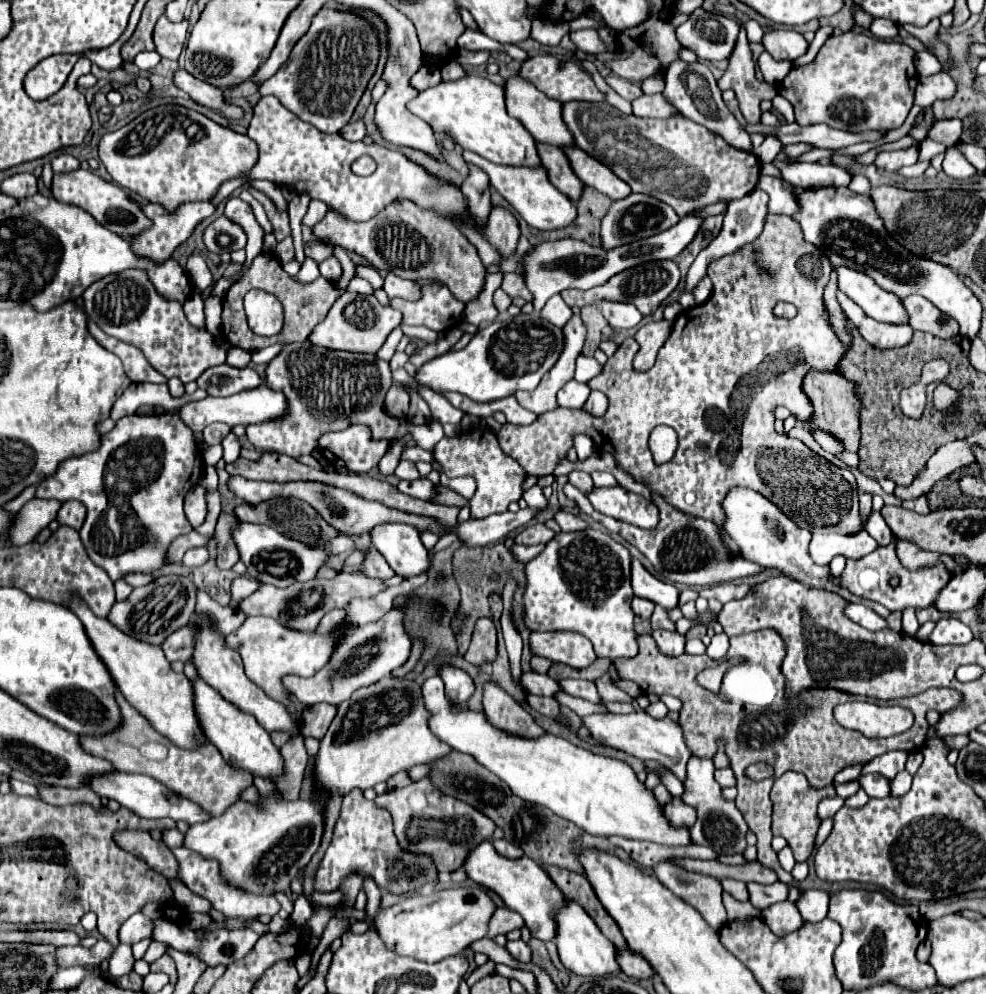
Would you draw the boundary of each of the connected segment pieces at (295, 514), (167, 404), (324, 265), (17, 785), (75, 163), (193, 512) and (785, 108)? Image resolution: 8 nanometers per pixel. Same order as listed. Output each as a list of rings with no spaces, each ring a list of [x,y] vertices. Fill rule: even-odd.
[[[277,496],[277,498],[271,498],[271,500],[259,502],[255,506],[239,504],[239,506],[235,506],[235,516],[241,522],[269,524],[277,532],[283,532],[285,536],[291,536],[295,540],[303,540],[307,544],[321,544],[323,540],[329,540],[329,536],[335,536],[335,528],[329,526],[313,506],[309,506],[307,502],[303,502],[299,498],[281,498],[281,496]]]
[[[133,382],[115,402],[111,410],[111,418],[117,422],[119,418],[137,412],[141,406],[163,406],[169,412],[181,410],[187,402],[201,400],[208,396],[203,390],[195,390],[193,394],[183,394],[179,398],[173,398],[169,394],[167,384],[154,384],[149,382]]]
[[[329,256],[327,260],[323,260],[323,262],[319,264],[319,272],[321,272],[323,278],[335,282],[335,280],[341,278],[341,264],[339,264],[339,260],[337,260],[335,256]]]
[[[9,778],[9,784],[11,784],[11,790],[13,790],[17,796],[31,796],[31,798],[41,800],[39,790],[37,790],[35,786],[25,784],[25,782],[21,782],[21,780],[15,780],[15,778]]]
[[[59,154],[53,158],[53,172],[71,172],[79,168],[79,160],[71,154]]]
[[[195,486],[191,492],[187,492],[185,514],[193,528],[203,524],[203,520],[207,516],[207,500],[205,500],[205,490],[201,486]]]
[[[775,96],[773,98],[773,106],[775,106],[775,110],[785,118],[785,122],[795,122],[795,116],[793,116],[793,108],[791,108],[791,104],[787,104],[787,100],[783,100],[783,96]]]

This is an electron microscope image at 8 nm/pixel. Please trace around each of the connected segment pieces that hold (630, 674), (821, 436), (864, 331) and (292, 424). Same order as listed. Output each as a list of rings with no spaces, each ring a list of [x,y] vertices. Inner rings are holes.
[[[763,630],[763,632],[751,632],[751,634],[731,638],[727,658],[743,656],[745,662],[729,668],[723,678],[721,694],[727,700],[721,700],[717,694],[711,694],[709,690],[701,688],[695,680],[697,672],[709,666],[707,654],[703,656],[681,654],[677,658],[671,658],[659,652],[653,636],[639,636],[639,656],[615,660],[615,670],[623,680],[637,682],[645,694],[649,692],[655,692],[657,696],[671,694],[683,702],[681,726],[687,736],[687,744],[695,756],[713,758],[717,752],[717,738],[723,736],[727,740],[725,754],[729,758],[731,770],[737,780],[737,790],[739,790],[735,802],[737,802],[737,808],[743,812],[749,828],[757,836],[757,850],[759,850],[757,860],[769,866],[771,870],[775,870],[783,884],[791,884],[793,876],[781,868],[777,860],[777,852],[771,848],[773,804],[769,799],[769,790],[775,778],[779,778],[787,770],[795,770],[805,774],[811,786],[823,788],[823,786],[831,786],[835,774],[841,772],[843,768],[855,766],[855,764],[865,766],[867,762],[881,756],[883,752],[921,750],[929,728],[925,714],[929,710],[939,710],[941,714],[949,712],[951,708],[955,708],[955,704],[959,704],[959,692],[953,692],[951,688],[927,688],[917,696],[901,698],[901,700],[884,702],[870,699],[872,703],[878,705],[902,705],[909,708],[915,716],[915,724],[899,736],[893,736],[887,740],[867,740],[861,732],[843,728],[833,718],[833,708],[837,704],[851,702],[851,700],[869,700],[866,697],[835,692],[835,690],[811,690],[811,692],[803,692],[803,696],[797,696],[795,700],[789,700],[789,702],[783,700],[783,674],[779,672],[779,664],[783,662],[783,652],[785,652],[783,640],[779,638],[777,632]],[[755,762],[771,764],[775,770],[773,778],[764,779],[763,782],[751,782],[749,778],[745,778],[743,770]]]
[[[817,430],[813,436],[815,436],[815,440],[817,440],[817,442],[827,450],[827,452],[843,452],[839,440],[833,438],[831,434],[825,434],[825,432],[819,432],[819,430]]]
[[[841,290],[837,292],[837,302],[847,314],[847,318],[857,326],[859,334],[879,346],[879,348],[899,348],[901,344],[907,344],[911,340],[913,328],[909,324],[887,324],[887,322],[877,322],[869,318],[849,296],[845,296]]]
[[[305,340],[301,344],[285,346],[281,350],[281,354],[269,362],[265,376],[267,376],[267,386],[269,388],[275,388],[275,390],[283,392],[287,396],[287,400],[291,400],[291,416],[287,416],[287,420],[273,420],[271,424],[247,426],[247,438],[255,446],[255,450],[277,452],[277,454],[287,454],[291,458],[299,458],[299,456],[309,454],[317,446],[317,440],[323,432],[345,430],[351,424],[367,424],[373,430],[375,438],[387,438],[387,440],[401,438],[407,432],[411,432],[417,446],[423,448],[423,450],[429,450],[429,452],[435,448],[435,445],[443,437],[443,428],[435,420],[429,420],[421,426],[415,426],[409,420],[391,418],[391,416],[385,414],[383,400],[385,400],[387,390],[391,388],[391,370],[389,370],[389,364],[385,360],[379,360],[375,354],[335,352],[335,350],[327,350],[327,348],[315,348],[313,344],[309,344],[309,340]]]

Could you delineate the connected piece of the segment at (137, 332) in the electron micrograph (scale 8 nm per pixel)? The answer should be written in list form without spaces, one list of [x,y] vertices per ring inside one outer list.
[[[129,268],[119,274],[105,276],[91,284],[81,298],[89,320],[95,320],[105,334],[137,346],[149,364],[165,378],[175,376],[187,384],[197,380],[207,368],[225,364],[231,344],[227,340],[217,344],[213,334],[209,334],[205,328],[193,326],[183,314],[183,304],[163,298],[151,284],[147,272],[141,268]]]

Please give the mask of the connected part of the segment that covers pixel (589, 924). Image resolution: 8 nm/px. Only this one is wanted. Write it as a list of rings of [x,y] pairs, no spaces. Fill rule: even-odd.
[[[567,902],[555,912],[555,924],[557,924],[557,936],[555,944],[559,950],[559,958],[563,966],[579,976],[605,976],[619,972],[619,964],[615,960],[615,946],[599,932],[591,916],[575,902]]]

